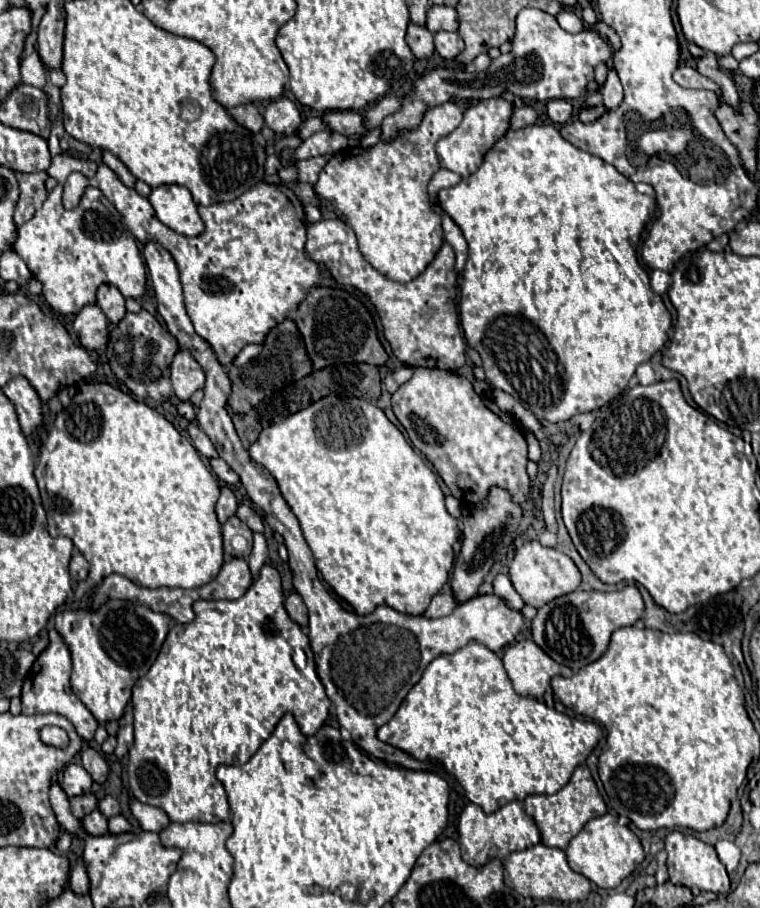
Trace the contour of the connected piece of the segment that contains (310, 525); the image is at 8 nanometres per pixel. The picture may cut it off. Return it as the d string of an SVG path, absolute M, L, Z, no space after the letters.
M334 395L322 397L320 401L312 403L310 407L286 417L280 423L271 423L263 428L262 433L258 435L258 441L250 445L250 457L256 463L262 463L278 481L280 491L284 495L284 499L288 501L288 505L292 507L292 511L296 513L302 533L316 557L316 567L320 571L320 575L324 577L324 581L344 599L348 601L354 611L358 615L368 615L372 613L374 607L378 605L388 605L400 613L406 615L422 615L428 607L428 601L432 599L432 595L436 595L444 583L448 581L448 573L454 565L454 549L452 545L456 543L458 535L460 535L460 527L458 527L458 519L452 517L446 511L444 505L444 493L438 485L438 477L432 473L432 469L426 465L426 461L414 453L414 449L410 447L410 443L404 439L404 435L388 421L388 417L384 415L384 411L376 405L372 405L366 399L358 399L358 397L350 397L350 399L338 399Z

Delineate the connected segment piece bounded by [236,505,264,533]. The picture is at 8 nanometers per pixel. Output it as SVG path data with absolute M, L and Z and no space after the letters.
M240 505L238 511L236 511L236 515L238 515L238 517L240 517L252 531L256 531L256 533L264 533L262 517L260 517L254 509L250 509L248 505Z

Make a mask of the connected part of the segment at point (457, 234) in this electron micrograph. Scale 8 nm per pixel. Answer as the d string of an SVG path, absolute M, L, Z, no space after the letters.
M442 213L442 229L444 229L444 241L446 241L446 243L454 249L454 253L456 253L456 273L460 275L462 269L464 269L466 257L468 257L466 239L464 239L462 231L458 229L458 225L456 225L446 213Z

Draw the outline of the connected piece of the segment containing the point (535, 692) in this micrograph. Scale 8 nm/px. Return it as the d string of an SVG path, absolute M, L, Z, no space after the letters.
M532 639L510 645L502 659L516 693L522 697L540 701L544 697L544 691L550 687L552 677L572 677L572 669L552 661Z

